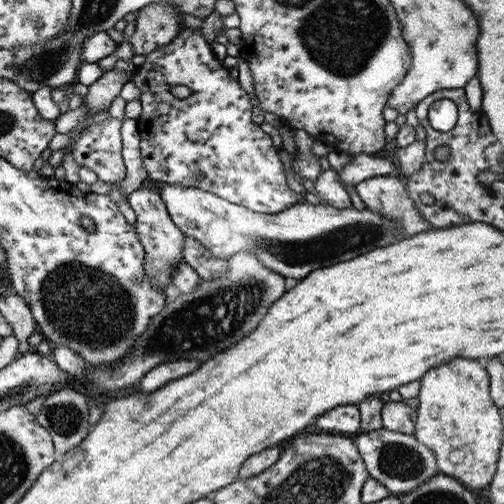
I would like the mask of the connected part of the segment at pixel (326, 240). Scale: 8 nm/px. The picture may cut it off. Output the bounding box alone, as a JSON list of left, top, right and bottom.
[157,183,403,280]

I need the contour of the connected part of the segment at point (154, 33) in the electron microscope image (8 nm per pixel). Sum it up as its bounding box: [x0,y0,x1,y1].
[127,2,183,55]

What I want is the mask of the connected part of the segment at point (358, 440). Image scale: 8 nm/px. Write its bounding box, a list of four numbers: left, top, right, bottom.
[353,428,439,496]

